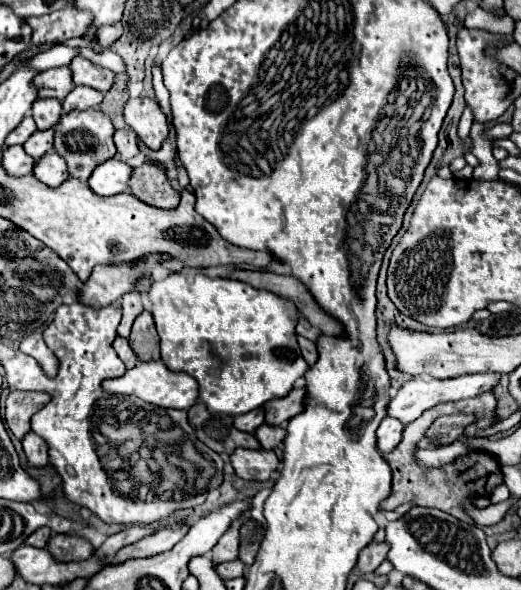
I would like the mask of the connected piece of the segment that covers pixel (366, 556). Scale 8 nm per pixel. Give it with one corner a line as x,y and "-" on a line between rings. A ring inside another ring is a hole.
371,543
371,545
367,545
361,551
359,561
357,561
359,573
373,573
381,565
381,561
385,559
387,551
389,551
387,543

